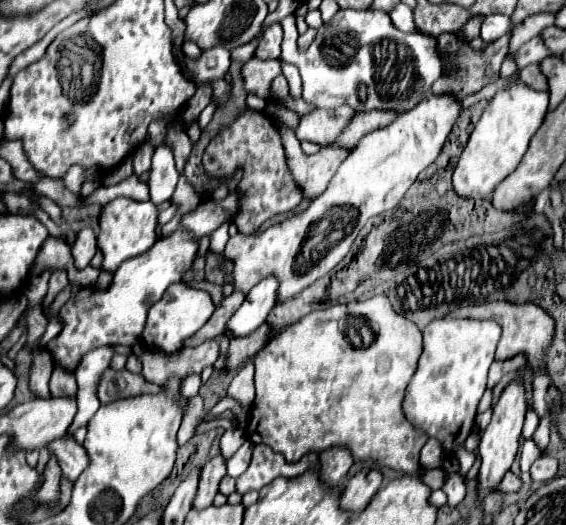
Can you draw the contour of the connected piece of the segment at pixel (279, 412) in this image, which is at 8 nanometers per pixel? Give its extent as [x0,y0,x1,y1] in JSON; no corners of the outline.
[244,295,444,489]

